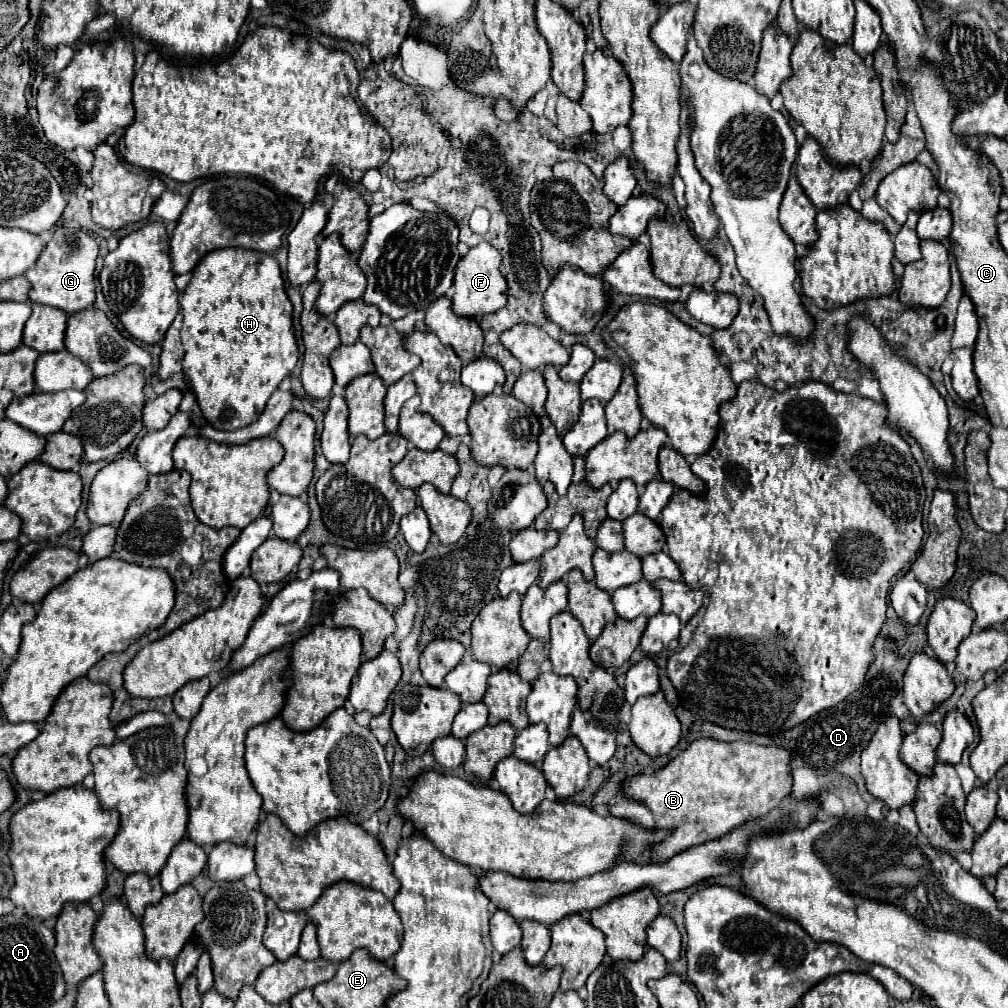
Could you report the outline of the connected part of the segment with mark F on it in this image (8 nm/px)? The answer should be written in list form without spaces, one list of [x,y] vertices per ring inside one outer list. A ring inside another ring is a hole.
[[[487,242],[473,246],[465,256],[461,256],[453,278],[453,288],[455,288],[453,310],[459,316],[473,318],[481,314],[491,314],[507,304],[507,282],[499,266],[501,266],[501,254]]]

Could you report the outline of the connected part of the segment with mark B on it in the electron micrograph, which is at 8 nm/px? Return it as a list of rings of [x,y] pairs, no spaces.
[[[699,738],[651,776],[637,774],[627,780],[623,794],[629,800],[617,800],[611,806],[611,814],[617,818],[629,818],[643,828],[655,826],[657,830],[673,830],[673,834],[661,844],[653,844],[651,856],[647,856],[649,862],[665,862],[677,852],[721,838],[743,822],[767,816],[773,808],[777,808],[783,798],[791,794],[793,778],[789,762],[791,752],[779,746]]]

